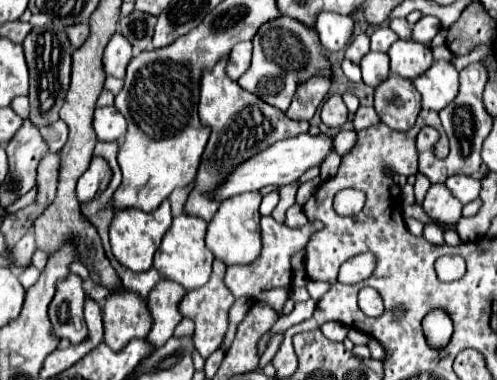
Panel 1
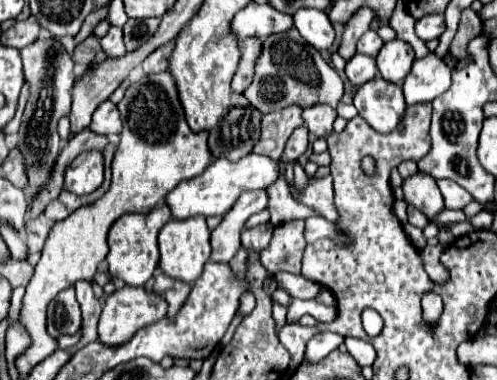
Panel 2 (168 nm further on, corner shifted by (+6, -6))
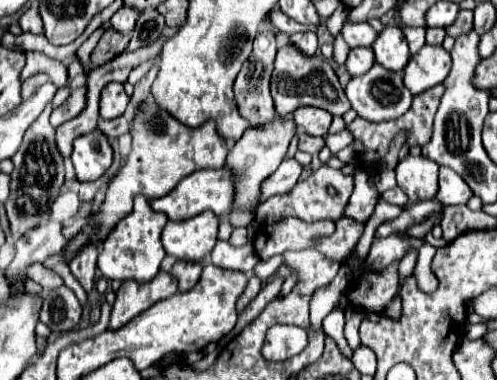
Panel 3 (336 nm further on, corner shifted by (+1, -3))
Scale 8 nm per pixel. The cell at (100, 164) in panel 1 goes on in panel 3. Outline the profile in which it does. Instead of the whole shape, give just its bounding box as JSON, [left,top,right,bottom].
[72,128,112,182]

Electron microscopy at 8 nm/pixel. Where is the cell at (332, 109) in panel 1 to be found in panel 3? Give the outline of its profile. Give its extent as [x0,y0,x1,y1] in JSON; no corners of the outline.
[294,108,332,136]

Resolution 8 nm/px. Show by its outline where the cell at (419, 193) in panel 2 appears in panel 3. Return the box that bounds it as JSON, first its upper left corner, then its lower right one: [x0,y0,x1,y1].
[396,154,438,204]

